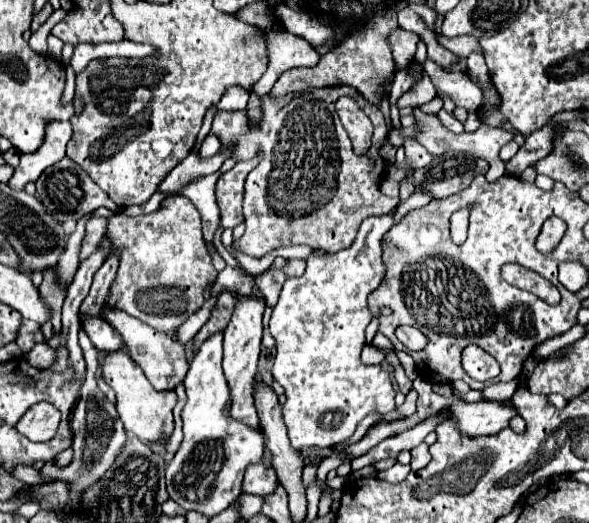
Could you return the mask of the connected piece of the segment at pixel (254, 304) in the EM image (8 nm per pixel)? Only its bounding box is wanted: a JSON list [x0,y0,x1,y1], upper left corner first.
[223,290,265,430]

